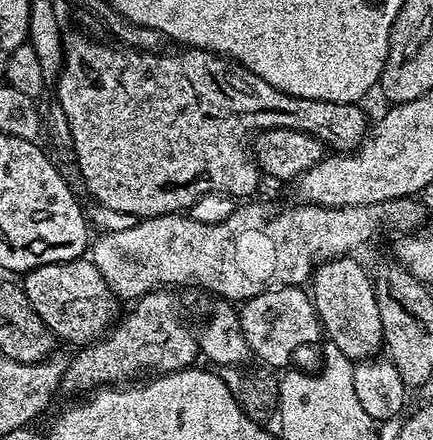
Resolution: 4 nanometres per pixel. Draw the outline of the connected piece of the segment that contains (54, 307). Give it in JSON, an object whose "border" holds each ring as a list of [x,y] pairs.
{"border":[[[91,258],[38,265],[23,276],[22,286],[34,313],[46,321],[57,340],[64,342],[65,339],[75,345],[92,343],[105,334],[118,318],[118,296],[105,281],[104,274],[93,265]]]}

